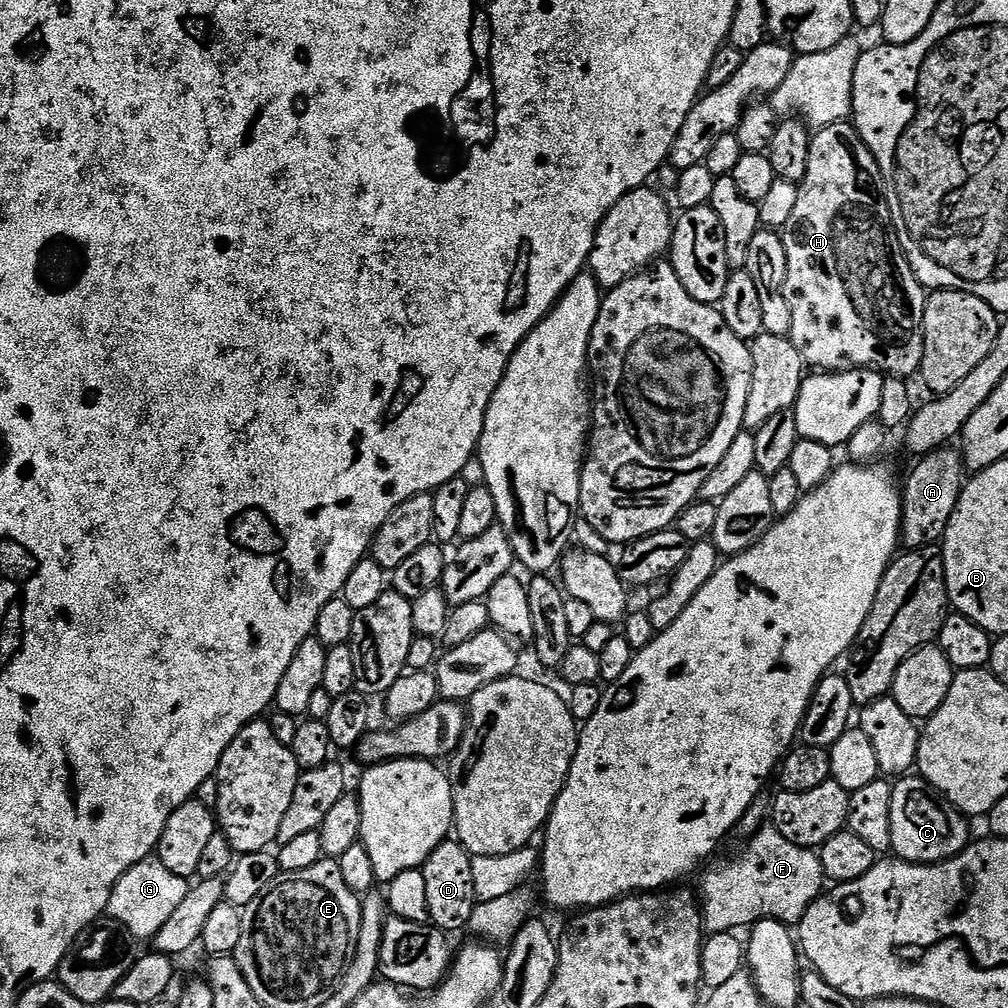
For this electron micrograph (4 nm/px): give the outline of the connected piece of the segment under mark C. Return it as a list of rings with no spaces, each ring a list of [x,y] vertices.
[[[909,774],[892,790],[890,834],[892,852],[911,864],[942,864],[968,847],[968,824],[964,813],[945,800],[923,776]]]

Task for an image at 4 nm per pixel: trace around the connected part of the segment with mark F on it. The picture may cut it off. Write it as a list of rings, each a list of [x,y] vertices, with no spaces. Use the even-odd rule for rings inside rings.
[[[771,826],[760,828],[743,848],[739,857],[718,863],[702,882],[700,901],[705,931],[736,932],[763,919],[797,925],[826,884],[819,855],[813,849],[794,846]]]

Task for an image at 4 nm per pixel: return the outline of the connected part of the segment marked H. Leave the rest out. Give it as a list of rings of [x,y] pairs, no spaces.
[[[843,122],[827,125],[813,135],[810,142],[810,162],[806,162],[806,174],[799,182],[798,202],[790,213],[790,222],[782,230],[786,246],[786,282],[784,293],[786,302],[790,302],[790,339],[802,354],[805,365],[809,369],[821,372],[849,372],[855,368],[875,368],[892,378],[912,378],[920,371],[920,363],[924,357],[924,301],[926,288],[922,283],[913,261],[902,250],[902,242],[898,238],[898,230],[894,226],[892,211],[888,205],[888,197],[884,187],[884,176],[880,172],[874,154],[861,138],[855,123]]]

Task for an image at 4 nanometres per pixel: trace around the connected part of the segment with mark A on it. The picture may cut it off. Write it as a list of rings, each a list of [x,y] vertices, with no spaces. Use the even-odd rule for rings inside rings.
[[[956,446],[935,448],[915,461],[908,481],[902,484],[902,507],[900,509],[900,539],[905,549],[931,548],[939,545],[946,534],[946,526],[950,526],[950,518],[960,501],[960,491],[966,483],[964,457]]]

